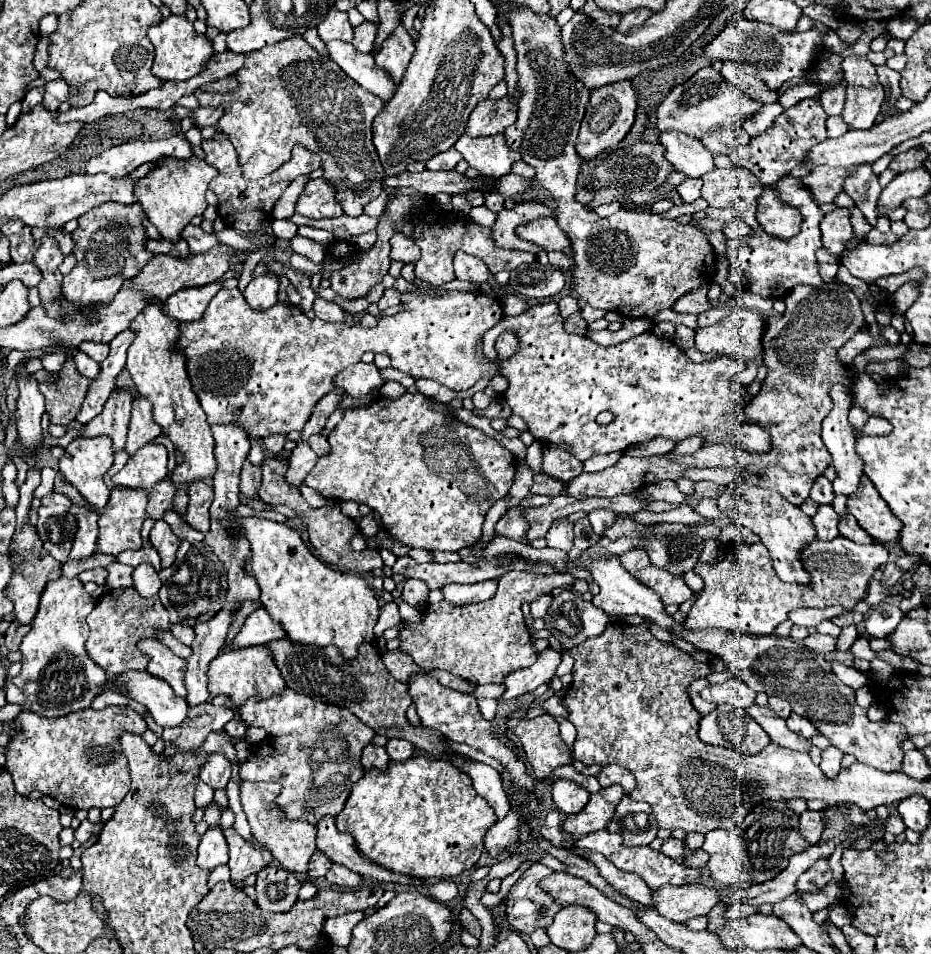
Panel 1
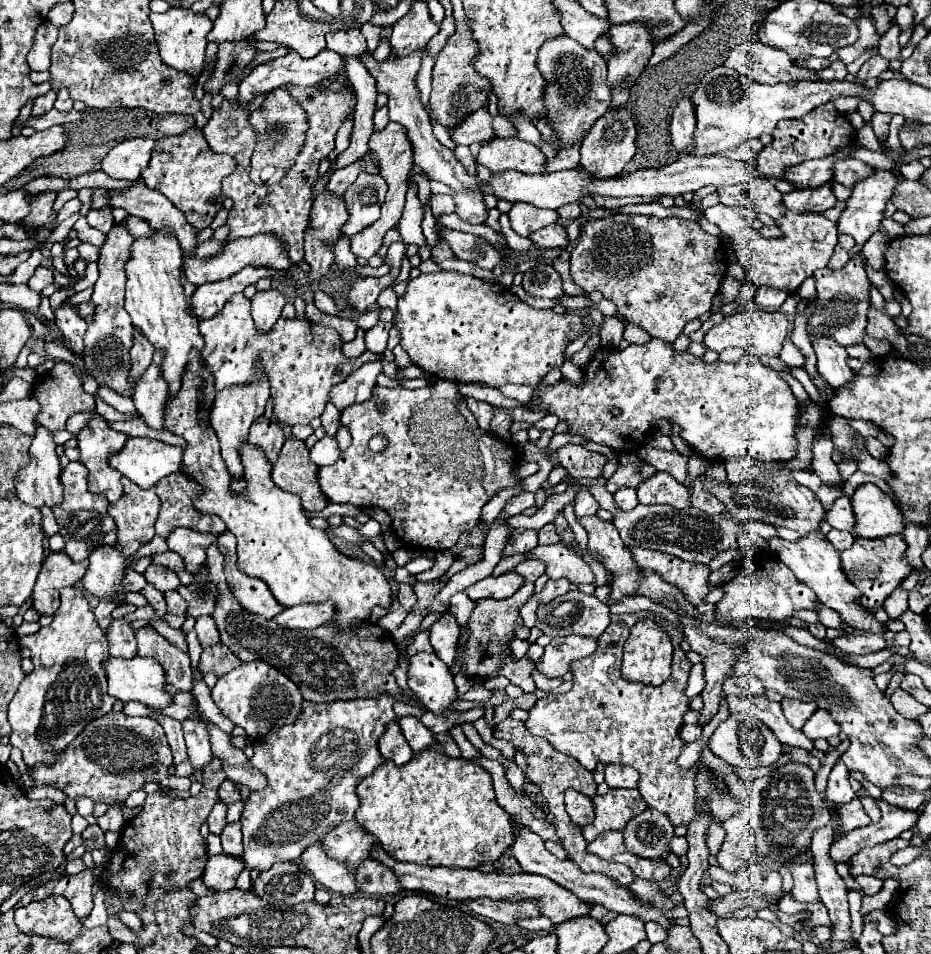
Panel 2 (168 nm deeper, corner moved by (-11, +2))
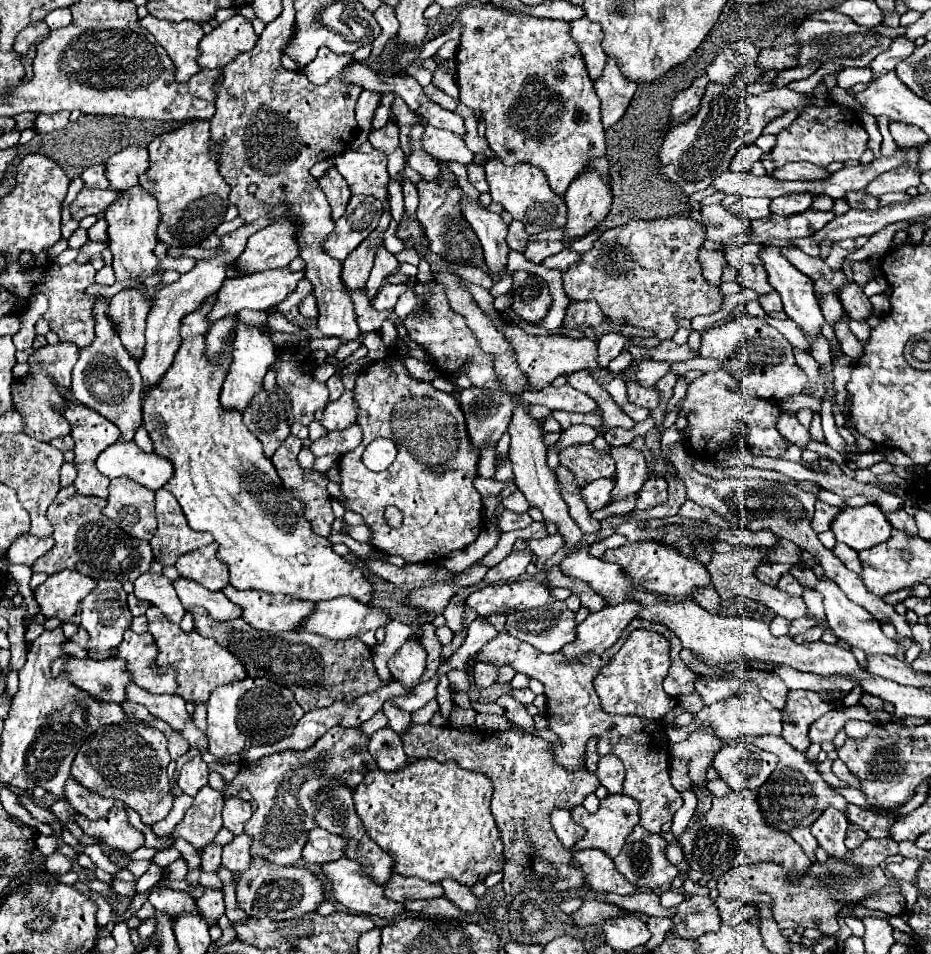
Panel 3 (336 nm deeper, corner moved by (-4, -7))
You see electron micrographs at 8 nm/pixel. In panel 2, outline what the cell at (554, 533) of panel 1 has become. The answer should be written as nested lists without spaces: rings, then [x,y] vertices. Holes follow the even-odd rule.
[[[582,486],[576,494],[576,516],[592,516],[598,512],[598,502],[596,498],[590,494],[590,490],[586,486]]]

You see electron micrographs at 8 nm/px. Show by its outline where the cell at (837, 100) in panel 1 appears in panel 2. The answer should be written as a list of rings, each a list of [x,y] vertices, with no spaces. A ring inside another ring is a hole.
[[[882,56],[870,58],[870,60],[860,68],[860,72],[858,72],[858,82],[864,84],[864,82],[870,80],[870,78],[878,78],[878,74],[884,72],[884,70],[888,68],[888,64],[890,64],[890,60],[888,60],[888,58],[882,58]]]

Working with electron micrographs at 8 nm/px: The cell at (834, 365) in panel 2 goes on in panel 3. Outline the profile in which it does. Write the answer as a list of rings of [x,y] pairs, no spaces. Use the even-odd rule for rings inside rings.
[[[765,247],[765,251],[761,253],[761,259],[765,263],[765,269],[767,269],[767,275],[769,275],[769,283],[773,285],[773,289],[781,295],[783,299],[783,309],[787,313],[789,319],[793,319],[799,329],[805,333],[807,341],[809,341],[809,347],[805,353],[811,353],[811,345],[813,341],[817,339],[817,335],[821,333],[821,325],[825,323],[825,317],[821,313],[821,307],[815,299],[815,291],[813,291],[813,279],[807,277],[805,273],[801,273],[799,269],[795,269],[789,261],[785,261],[781,255],[779,255],[779,249],[777,247]]]

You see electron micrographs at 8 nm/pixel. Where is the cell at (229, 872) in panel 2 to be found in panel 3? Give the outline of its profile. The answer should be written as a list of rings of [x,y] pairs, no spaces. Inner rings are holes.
[[[205,887],[203,895],[197,899],[197,905],[199,905],[199,911],[203,911],[203,915],[209,923],[215,923],[225,913],[223,893],[219,889]]]

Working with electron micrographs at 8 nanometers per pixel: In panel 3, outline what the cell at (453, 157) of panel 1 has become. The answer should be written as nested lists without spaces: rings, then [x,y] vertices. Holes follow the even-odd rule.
[[[469,163],[469,165],[467,165],[467,175],[469,175],[469,183],[471,183],[479,193],[487,191],[485,171],[483,171],[481,165],[477,165],[477,163]]]

